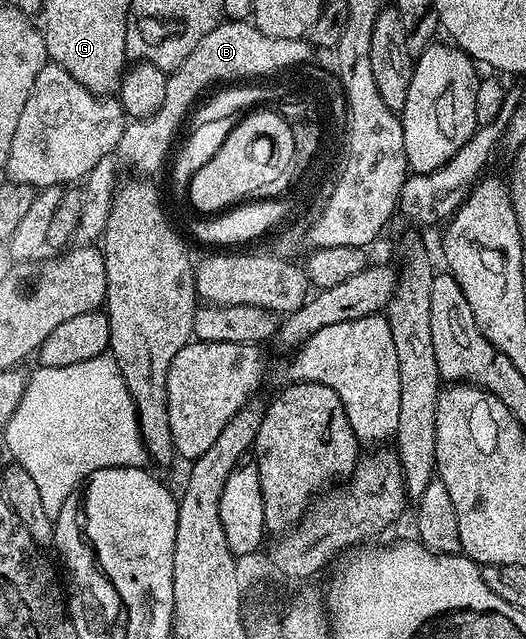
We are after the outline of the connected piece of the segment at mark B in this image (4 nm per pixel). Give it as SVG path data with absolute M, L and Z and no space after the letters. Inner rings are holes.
M221 20L214 31L210 31L210 35L206 35L202 43L194 47L194 51L190 51L188 58L168 73L166 99L162 99L162 107L158 107L156 114L147 121L133 120L125 128L123 153L130 155L133 163L162 160L168 153L168 136L183 123L188 108L211 81L232 83L237 80L235 77L264 79L268 77L267 73L288 71L294 67L291 65L311 62L314 49L306 42L304 39L274 39L270 35L262 35L262 31L258 31L255 24L248 21Z

